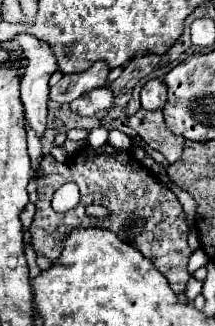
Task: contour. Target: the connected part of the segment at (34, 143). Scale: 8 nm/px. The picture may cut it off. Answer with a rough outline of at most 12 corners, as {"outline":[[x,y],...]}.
{"outline":[[30,131],[28,133],[28,153],[36,175],[40,177],[40,159],[42,147],[38,137]]}

